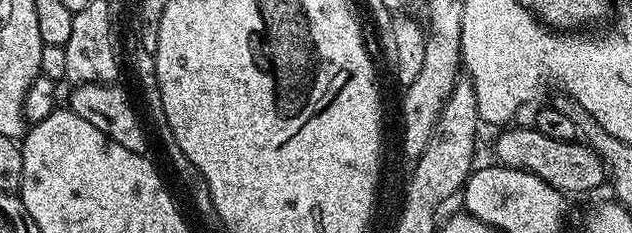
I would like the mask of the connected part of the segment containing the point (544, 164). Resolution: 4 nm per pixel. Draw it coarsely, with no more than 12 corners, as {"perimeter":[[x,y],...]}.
{"perimeter":[[508,127],[495,160],[525,169],[559,193],[606,181],[586,143]]}

